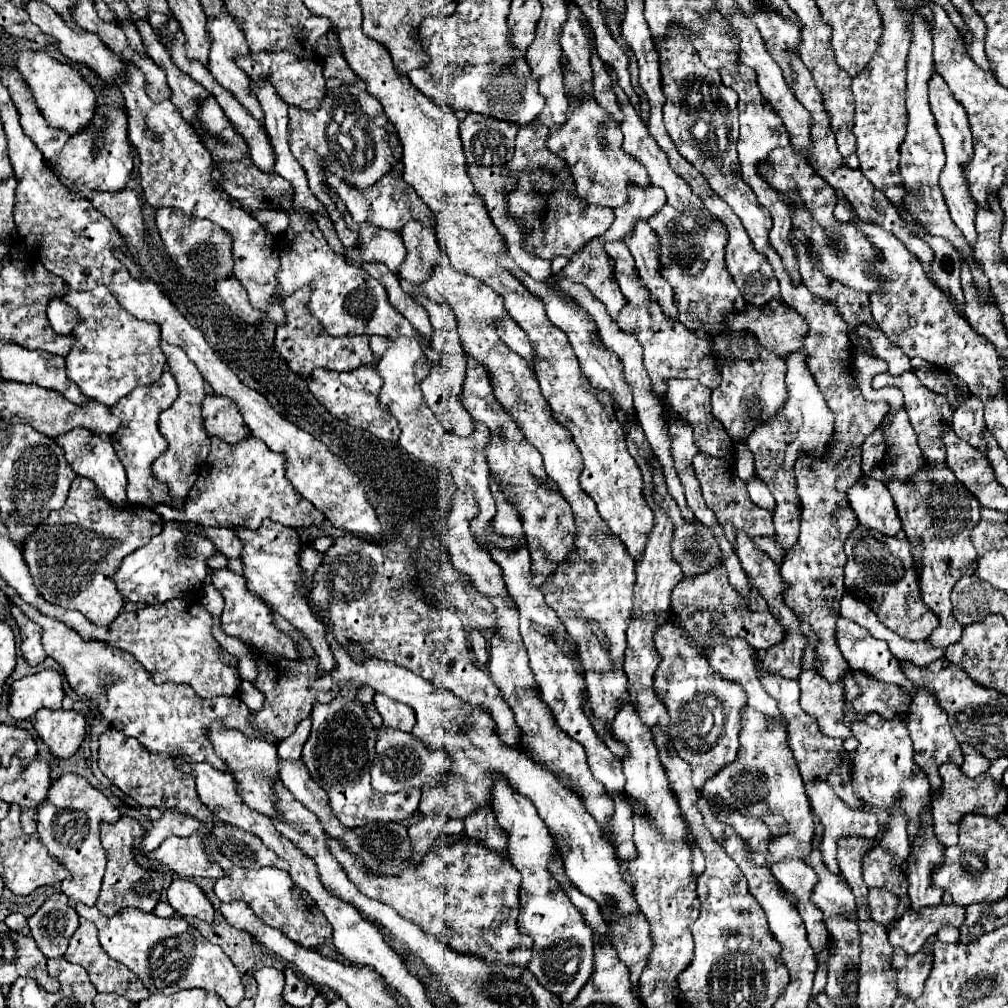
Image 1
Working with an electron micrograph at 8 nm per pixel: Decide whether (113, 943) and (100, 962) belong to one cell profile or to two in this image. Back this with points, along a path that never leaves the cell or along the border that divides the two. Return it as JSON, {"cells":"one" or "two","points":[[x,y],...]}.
{"cells":"two","points":[[81,920],[91,921],[97,927],[99,942],[104,951],[112,959],[123,963],[128,969],[131,969],[148,990]]}

